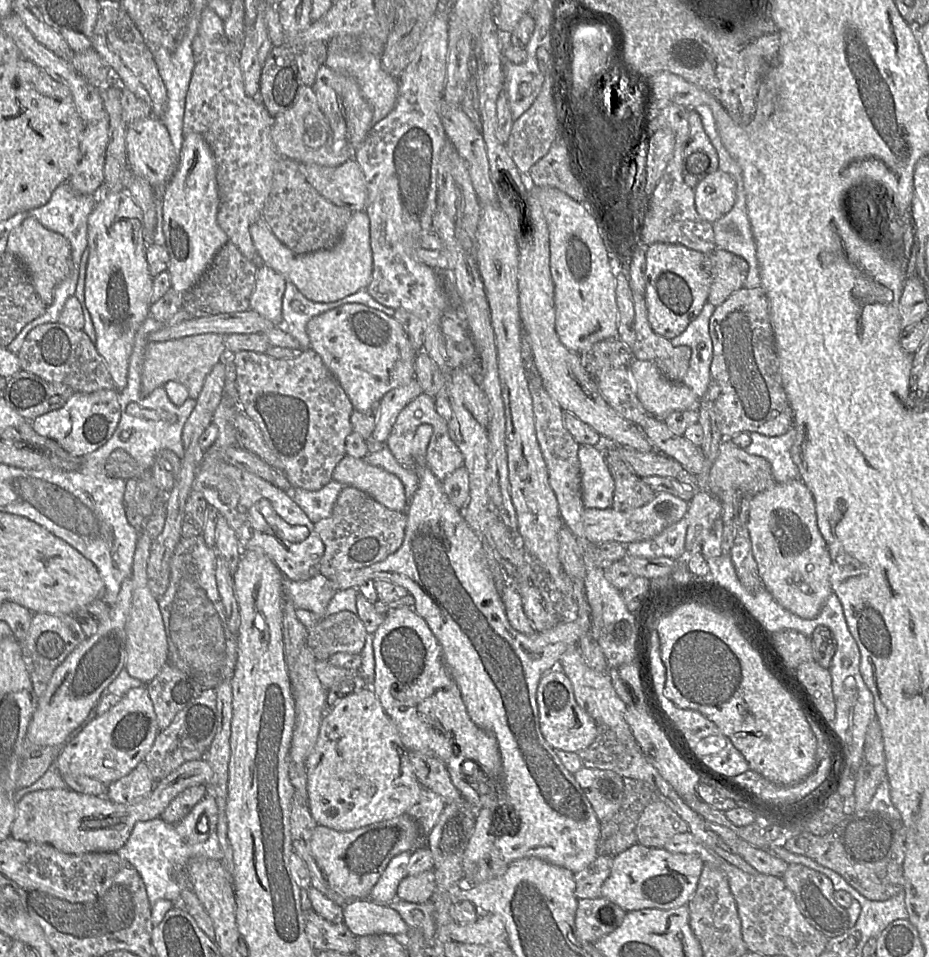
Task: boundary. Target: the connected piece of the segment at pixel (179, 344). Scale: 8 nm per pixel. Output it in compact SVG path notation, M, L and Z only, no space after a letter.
M216 333L199 334L164 342L149 342L144 353L141 374L141 392L148 396L157 387L163 387L168 381L183 384L190 399L197 399L206 376L212 368L226 356L224 335Z

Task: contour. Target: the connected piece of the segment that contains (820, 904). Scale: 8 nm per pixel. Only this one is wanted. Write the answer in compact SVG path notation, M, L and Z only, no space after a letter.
M788 864L782 879L786 887L794 894L802 915L824 936L830 939L845 933L849 929L847 910L834 899L833 883L826 875L801 864Z

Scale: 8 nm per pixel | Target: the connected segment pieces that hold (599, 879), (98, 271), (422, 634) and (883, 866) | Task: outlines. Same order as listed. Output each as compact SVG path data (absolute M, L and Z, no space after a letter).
M598 855L585 869L574 873L575 895L578 899L601 897L602 886L612 870L613 858L611 855Z
M124 190L98 196L87 221L88 261L84 285L84 301L88 309L96 338L94 345L104 359L117 390L127 385L129 359L135 334L149 315L153 278L145 257L146 244L143 237L143 213L133 198Z
M414 609L391 610L372 635L372 646L375 666L371 688L395 724L405 748L436 757L444 764L453 758L472 760L489 778L499 778L502 760L497 740L469 717L460 689L444 663L442 647L426 621Z
M854 811L844 815L827 834L817 836L808 831L801 831L786 840L783 847L835 871L867 899L887 900L904 889L905 851L902 821L880 811Z

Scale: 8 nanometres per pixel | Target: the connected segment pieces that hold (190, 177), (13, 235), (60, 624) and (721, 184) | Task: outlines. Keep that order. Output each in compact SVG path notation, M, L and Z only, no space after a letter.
M199 133L184 135L177 168L161 196L162 232L169 253L167 272L171 289L186 294L209 266L216 252L228 242L217 223L219 194L216 163L211 148Z
M27 217L9 233L6 251L15 255L27 270L34 290L47 307L53 301L55 288L71 270L71 250L64 236L42 226L34 217Z
M33 613L31 625L25 637L19 641L34 692L38 699L43 696L55 669L87 636L82 631L77 618L68 614Z
M717 170L694 188L695 208L699 216L713 223L728 213L736 199L736 185L728 173Z

